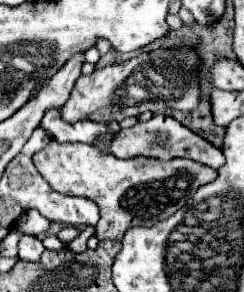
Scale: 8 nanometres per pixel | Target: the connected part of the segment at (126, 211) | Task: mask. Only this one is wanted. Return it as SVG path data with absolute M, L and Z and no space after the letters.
M51 140L43 150L39 150L33 156L35 168L39 174L49 182L51 188L55 188L61 194L71 194L71 196L85 196L91 198L99 210L101 210L101 220L97 222L97 238L99 240L121 240L125 230L131 226L153 226L159 220L165 220L173 216L185 202L197 192L199 186L213 182L217 178L217 172L203 166L201 162L195 160L183 160L183 158L171 158L167 162L159 158L127 158L119 160L113 154L101 154L95 146L89 144L61 144L57 140Z

